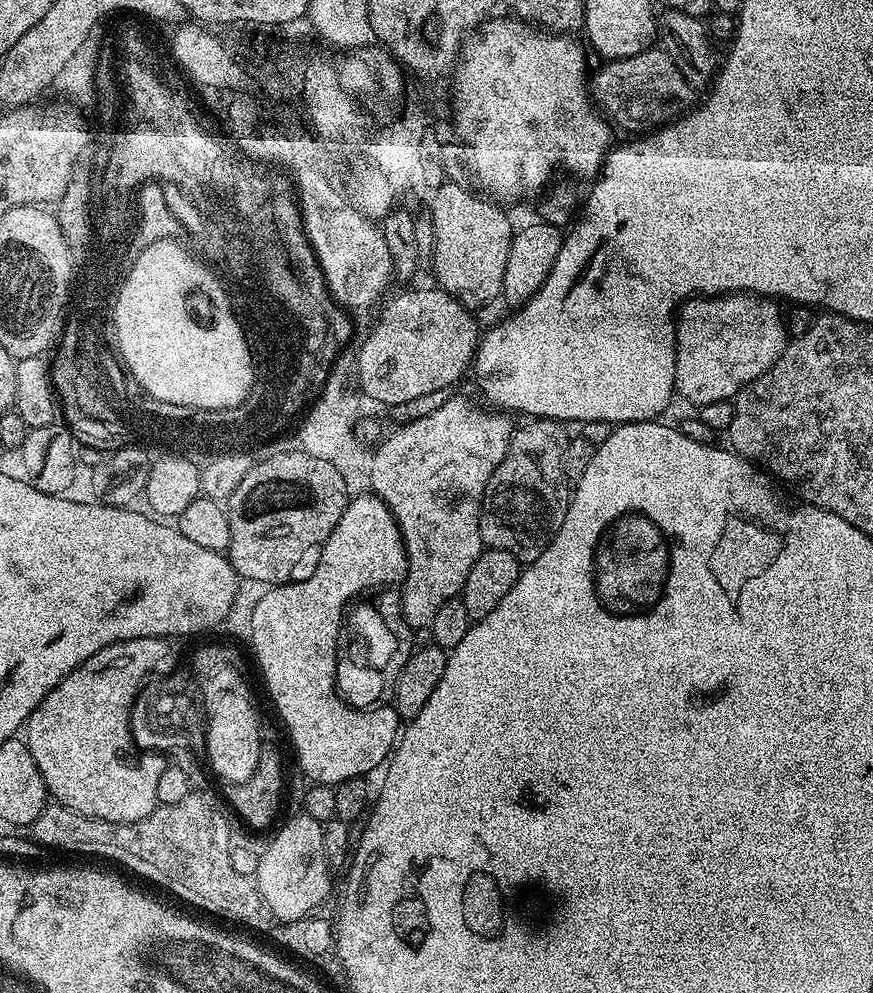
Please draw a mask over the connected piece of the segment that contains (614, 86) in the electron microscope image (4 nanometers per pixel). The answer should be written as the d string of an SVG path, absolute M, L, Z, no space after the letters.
M653 46L642 54L634 54L630 58L618 58L601 63L601 68L591 73L590 91L593 101L605 117L610 118L611 123L617 129L625 128L628 134L647 134L665 124L677 119L681 114L692 111L697 103L698 96L693 88L682 78L682 70L674 66L674 58L666 54L664 49Z

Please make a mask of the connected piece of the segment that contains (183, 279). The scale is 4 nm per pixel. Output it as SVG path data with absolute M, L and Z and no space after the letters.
M169 238L156 241L142 249L131 268L128 269L127 276L123 277L122 283L119 285L114 305L114 344L115 342L117 344L115 344L115 347L118 349L119 359L122 361L123 367L130 373L131 379L139 384L144 391L162 402L174 406L190 406L191 408L205 408L206 410L236 408L251 392L253 383L257 379L256 372L252 369L254 352L250 347L249 337L238 331L236 329L236 319L228 316L228 308L220 300L220 286L217 284L217 279L213 279L212 276L208 276L208 272L204 272L205 261L200 258L195 260L194 257L188 256L187 250L182 245L175 244L176 242L175 239Z

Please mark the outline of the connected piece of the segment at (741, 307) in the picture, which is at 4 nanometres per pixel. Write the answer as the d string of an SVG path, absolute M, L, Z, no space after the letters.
M751 294L705 296L703 298L693 298L684 301L682 307L679 309L678 319L676 320L676 392L679 399L681 396L682 399L689 400L693 406L732 400L747 384L754 383L762 374L766 374L766 370L770 370L770 366L774 366L774 362L778 362L778 358L790 343L786 316L783 311L780 313L779 307L781 308L781 305L775 299L766 296L753 296Z

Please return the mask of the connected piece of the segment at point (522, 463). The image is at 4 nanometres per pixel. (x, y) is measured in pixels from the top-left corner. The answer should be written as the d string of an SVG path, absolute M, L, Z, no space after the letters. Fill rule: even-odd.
M539 418L528 422L525 428L517 427L512 434L512 441L508 447L508 453L504 461L498 466L498 470L494 470L494 474L490 478L490 482L484 491L484 500L480 503L480 533L482 534L482 542L488 548L497 548L498 550L506 550L510 554L514 554L514 558L521 562L531 562L538 558L538 554L542 554L542 550L546 550L548 543L556 537L558 530L564 521L564 515L568 513L568 505L570 503L570 492L566 487L564 478L564 455L568 449L568 441L570 433L567 432L565 425L558 420L542 420Z

